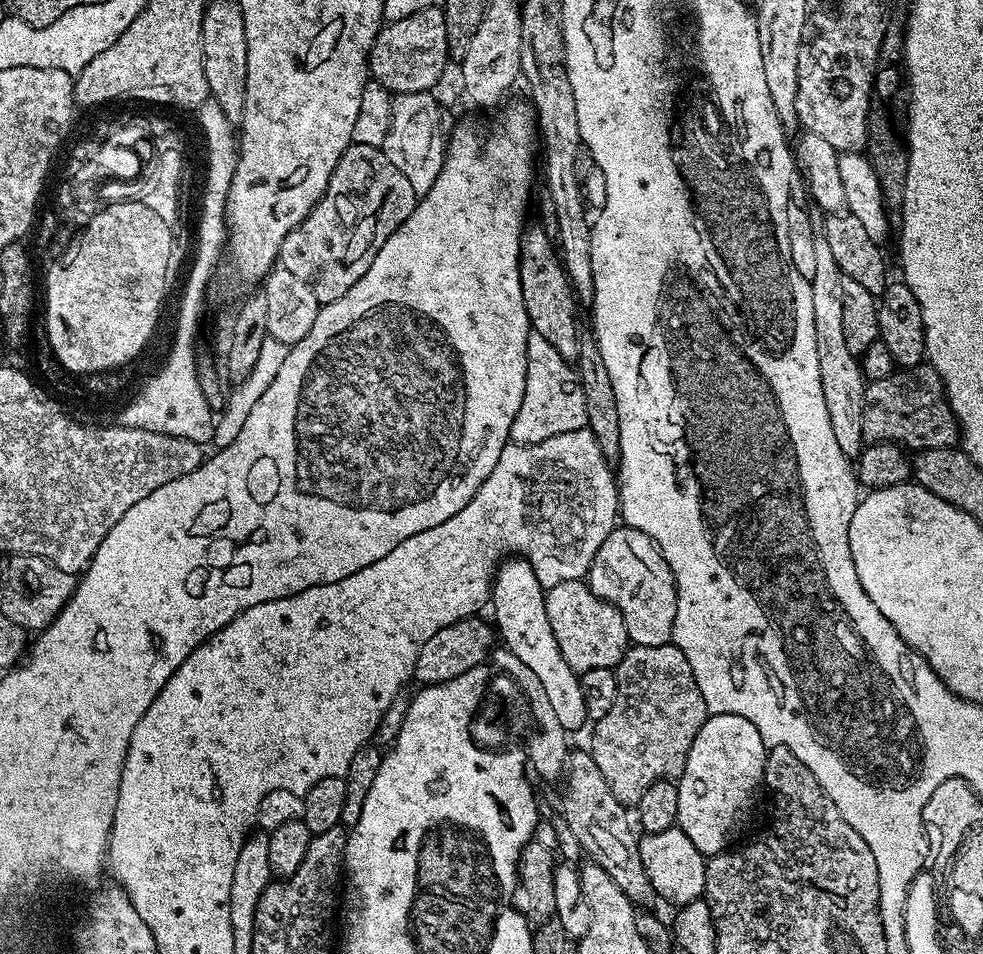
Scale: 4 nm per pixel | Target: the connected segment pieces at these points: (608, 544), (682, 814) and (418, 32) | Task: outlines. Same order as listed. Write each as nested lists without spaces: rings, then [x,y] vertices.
[[[617,526],[598,546],[586,583],[594,595],[610,602],[626,622],[626,634],[635,646],[662,646],[672,643],[678,594],[674,574],[662,558],[660,548],[642,530]]]
[[[738,714],[709,715],[702,730],[698,730],[698,738],[694,738],[694,746],[690,746],[684,772],[676,784],[676,823],[705,858],[729,851],[739,841],[736,839],[740,831],[752,816],[756,791],[764,784],[767,757],[758,726]]]
[[[443,7],[424,8],[406,18],[398,18],[385,23],[374,38],[374,46],[368,55],[368,71],[371,79],[386,86],[393,95],[402,93],[430,92],[434,85],[445,79],[444,67],[450,64],[448,43],[446,42],[446,18]]]

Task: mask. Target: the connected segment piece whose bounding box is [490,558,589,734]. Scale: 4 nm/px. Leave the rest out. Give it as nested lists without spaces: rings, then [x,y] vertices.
[[[508,558],[497,567],[496,578],[492,582],[490,609],[496,615],[494,628],[502,639],[503,647],[508,648],[542,682],[550,703],[557,714],[558,722],[569,734],[575,734],[583,724],[589,723],[586,702],[582,699],[580,677],[562,658],[558,638],[550,626],[544,605],[545,589],[538,582],[530,562],[519,558]]]

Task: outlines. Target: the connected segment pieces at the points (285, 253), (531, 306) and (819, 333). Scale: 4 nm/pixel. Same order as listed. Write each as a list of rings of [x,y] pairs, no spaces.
[[[349,144],[348,149],[338,158],[338,166],[334,174],[330,174],[330,182],[322,194],[322,198],[310,210],[310,214],[290,234],[286,234],[286,242],[282,242],[278,257],[279,267],[290,270],[290,274],[295,274],[310,290],[314,290],[314,298],[318,298],[320,305],[326,305],[342,298],[366,270],[370,270],[370,262],[382,250],[386,238],[410,218],[410,214],[416,208],[418,197],[414,186],[410,186],[410,181],[406,179],[406,174],[386,158],[383,147],[362,146],[361,144]]]
[[[525,227],[524,236],[520,240],[520,281],[522,282],[522,298],[526,306],[526,314],[530,321],[531,331],[542,334],[562,358],[575,362],[580,350],[581,325],[576,325],[576,308],[578,301],[553,237],[544,227]]]
[[[814,308],[814,338],[818,350],[818,374],[822,374],[822,398],[826,398],[826,414],[830,414],[834,442],[838,442],[842,454],[855,458],[866,447],[862,434],[862,406],[864,405],[866,377],[861,368],[861,361],[854,354],[850,354],[849,347],[846,346],[846,334],[842,331],[842,308]]]

